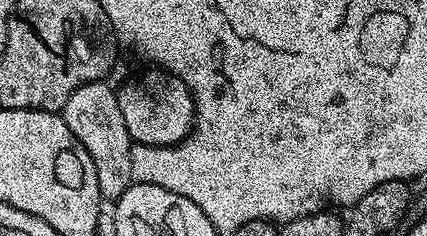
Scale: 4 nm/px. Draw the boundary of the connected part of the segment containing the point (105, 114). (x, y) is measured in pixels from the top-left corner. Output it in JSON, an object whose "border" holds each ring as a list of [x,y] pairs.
{"border":[[[102,80],[78,87],[70,95],[70,99],[66,99],[62,116],[66,127],[74,131],[74,139],[78,139],[82,147],[86,147],[86,155],[94,159],[94,171],[98,175],[101,198],[115,199],[121,197],[134,184],[130,171],[130,151],[134,142],[126,131],[122,111],[118,111],[116,89],[108,84],[107,80]]]}

